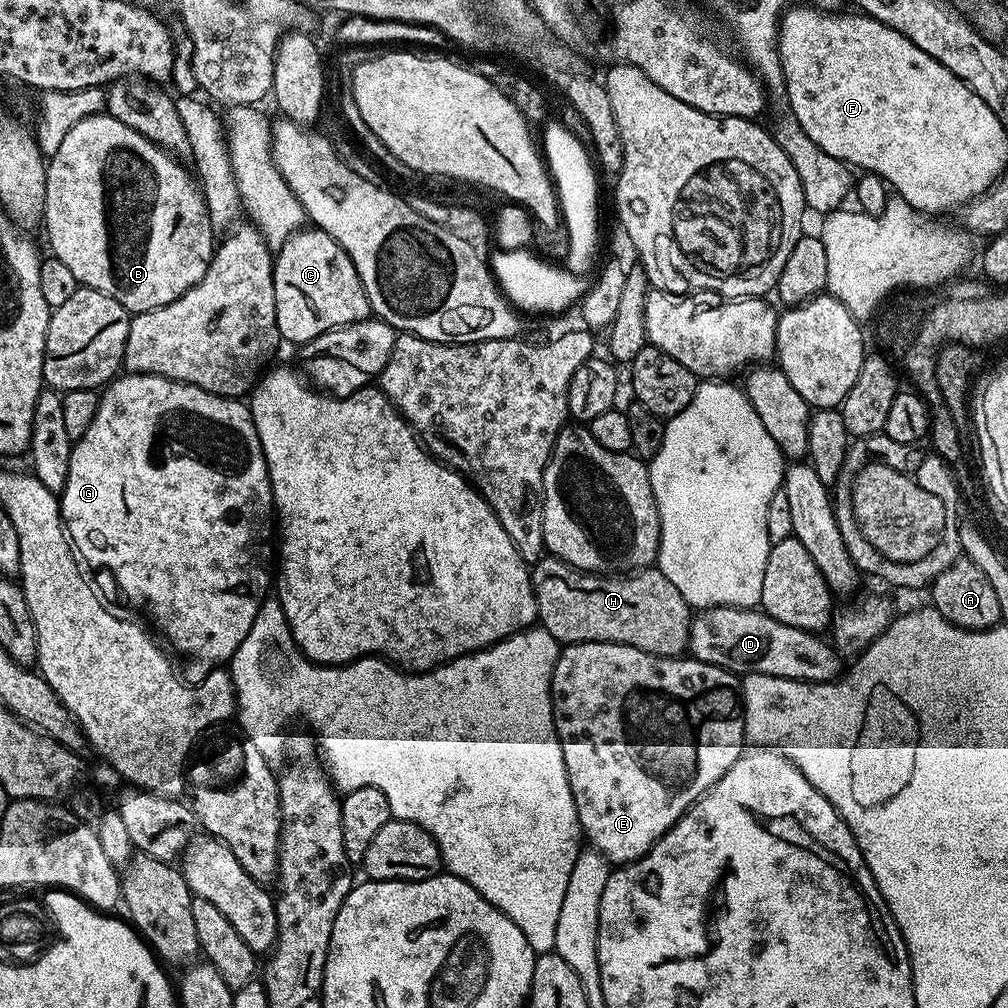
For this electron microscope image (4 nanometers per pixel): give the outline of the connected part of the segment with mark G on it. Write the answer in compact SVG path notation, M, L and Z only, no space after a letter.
M137 372L131 374L117 375L116 379L111 384L103 389L100 396L100 405L98 406L98 414L94 414L94 422L90 422L90 430L86 430L86 434L82 434L80 440L75 441L72 446L72 453L70 454L70 474L66 478L66 486L64 487L62 495L59 497L60 502L60 519L66 522L66 535L75 551L78 553L79 559L85 565L89 564L92 568L105 568L106 571L112 572L112 576L116 579L118 587L124 591L124 596L132 604L137 604L140 608L145 608L150 615L156 619L155 631L161 637L165 636L178 651L184 656L189 656L192 661L188 664L187 679L192 682L199 682L213 671L217 666L223 662L231 661L232 656L238 650L238 646L242 642L242 638L246 638L246 634L250 630L250 626L254 622L254 618L258 614L260 604L265 600L270 592L270 576L268 580L268 567L273 567L274 564L274 548L267 544L267 540L274 536L274 505L272 502L272 483L268 477L268 463L264 457L262 450L262 442L258 438L258 430L252 421L252 414L249 405L243 399L233 398L230 396L219 396L213 392L202 390L193 384L183 384L177 380L170 378L162 378L161 376L151 376L150 374L138 374Z

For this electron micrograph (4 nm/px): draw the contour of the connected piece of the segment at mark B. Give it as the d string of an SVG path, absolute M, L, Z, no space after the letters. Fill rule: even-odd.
M107 114L88 116L75 122L62 139L61 146L47 161L47 176L45 178L45 206L42 217L42 228L48 231L48 244L51 255L56 256L74 274L77 285L93 288L110 298L114 298L130 314L149 312L155 308L174 302L186 290L190 290L206 274L212 261L214 251L214 233L212 223L206 210L204 195L200 193L200 185L194 179L193 173L184 169L185 165L177 160L165 148L159 148L150 138L138 134L138 130L130 130L126 122L118 122L118 118Z

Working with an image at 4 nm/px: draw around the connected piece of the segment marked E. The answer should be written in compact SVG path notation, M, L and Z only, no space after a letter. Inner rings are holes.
M578 642L577 644L566 644L561 647L560 657L552 671L552 727L556 729L556 737L562 746L562 758L566 762L566 774L568 775L568 781L570 782L570 794L574 794L574 806L578 810L580 831L586 837L587 843L588 840L592 843L589 845L591 845L595 851L602 853L609 862L616 866L633 864L635 860L643 858L644 855L646 855L646 853L649 852L652 847L681 820L681 818L683 818L688 807L696 803L696 801L701 800L702 797L714 786L714 782L718 782L718 778L722 778L722 774L726 774L726 770L730 770L730 766L734 766L734 762L738 762L738 758L744 755L746 751L744 709L742 707L742 692L738 687L737 673L728 671L725 668L720 668L718 665L710 665L693 658L681 658L680 656L655 656L646 650L638 650L634 646L611 644L610 642Z

